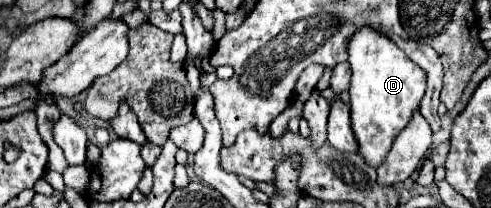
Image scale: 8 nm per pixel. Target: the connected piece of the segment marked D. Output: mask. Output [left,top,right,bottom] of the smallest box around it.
[349,28,425,168]

